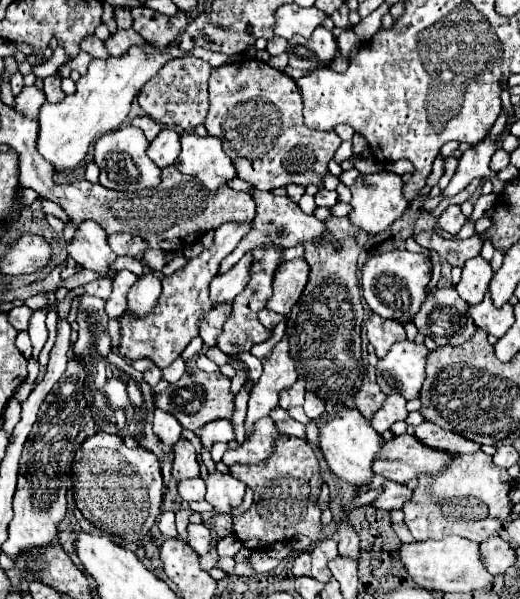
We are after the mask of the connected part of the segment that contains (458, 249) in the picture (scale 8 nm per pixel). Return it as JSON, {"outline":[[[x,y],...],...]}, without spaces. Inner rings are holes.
{"outline":[[[425,230],[415,236],[415,242],[435,250],[439,256],[445,256],[451,266],[463,266],[469,258],[475,258],[481,252],[481,238],[473,234],[467,240],[457,240],[457,238],[443,238],[435,230]]]}

